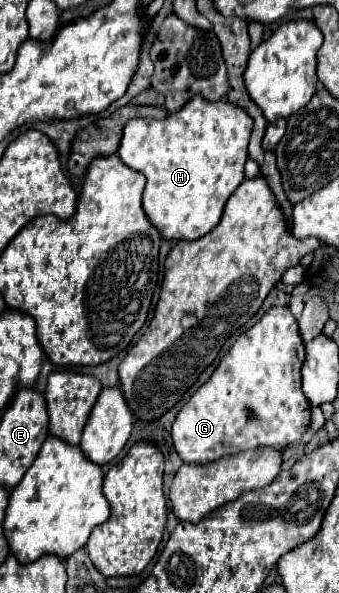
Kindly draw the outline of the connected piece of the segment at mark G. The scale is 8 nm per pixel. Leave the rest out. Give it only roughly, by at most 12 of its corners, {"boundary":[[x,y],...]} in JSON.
{"boundary":[[288,307],[236,339],[182,407],[174,449],[214,463],[310,425]]}

